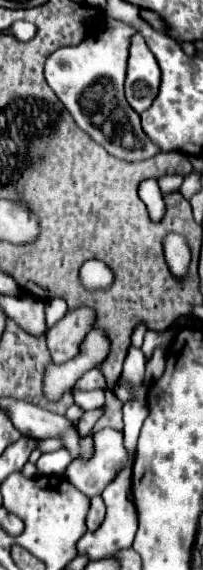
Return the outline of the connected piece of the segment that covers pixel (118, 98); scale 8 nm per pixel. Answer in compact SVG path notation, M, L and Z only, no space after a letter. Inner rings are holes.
M107 18L107 26L101 34L91 36L77 46L63 46L55 50L45 62L47 84L71 112L79 128L83 128L109 154L129 162L145 160L159 152L159 148L155 148L155 144L151 144L143 134L139 114L135 114L123 94L129 38L133 32L135 28Z

